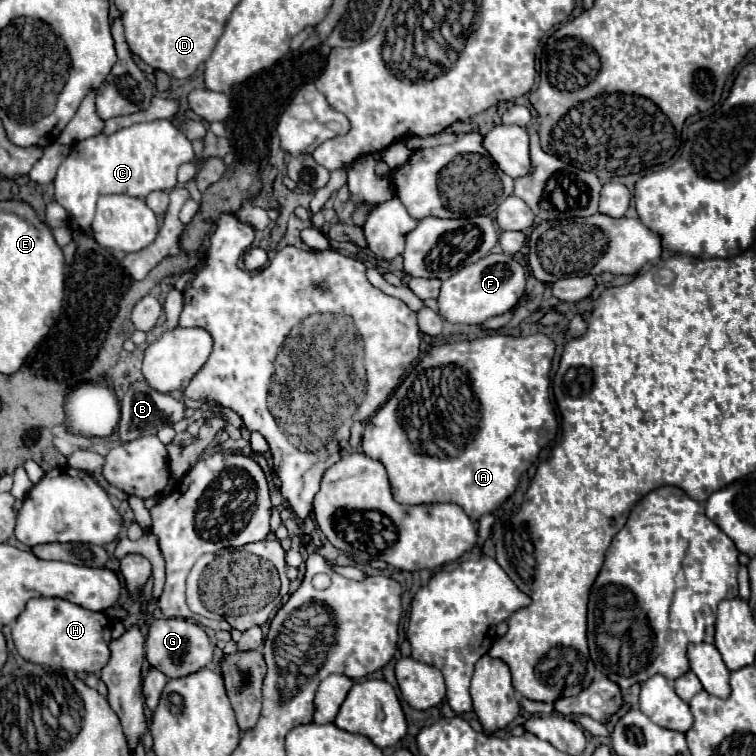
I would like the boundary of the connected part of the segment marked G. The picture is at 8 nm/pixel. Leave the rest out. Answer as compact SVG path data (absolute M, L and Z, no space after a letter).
M162 618L154 620L148 628L148 640L146 640L146 660L150 666L158 668L168 678L184 678L190 676L208 664L212 664L212 650L210 640L206 632L184 618Z

